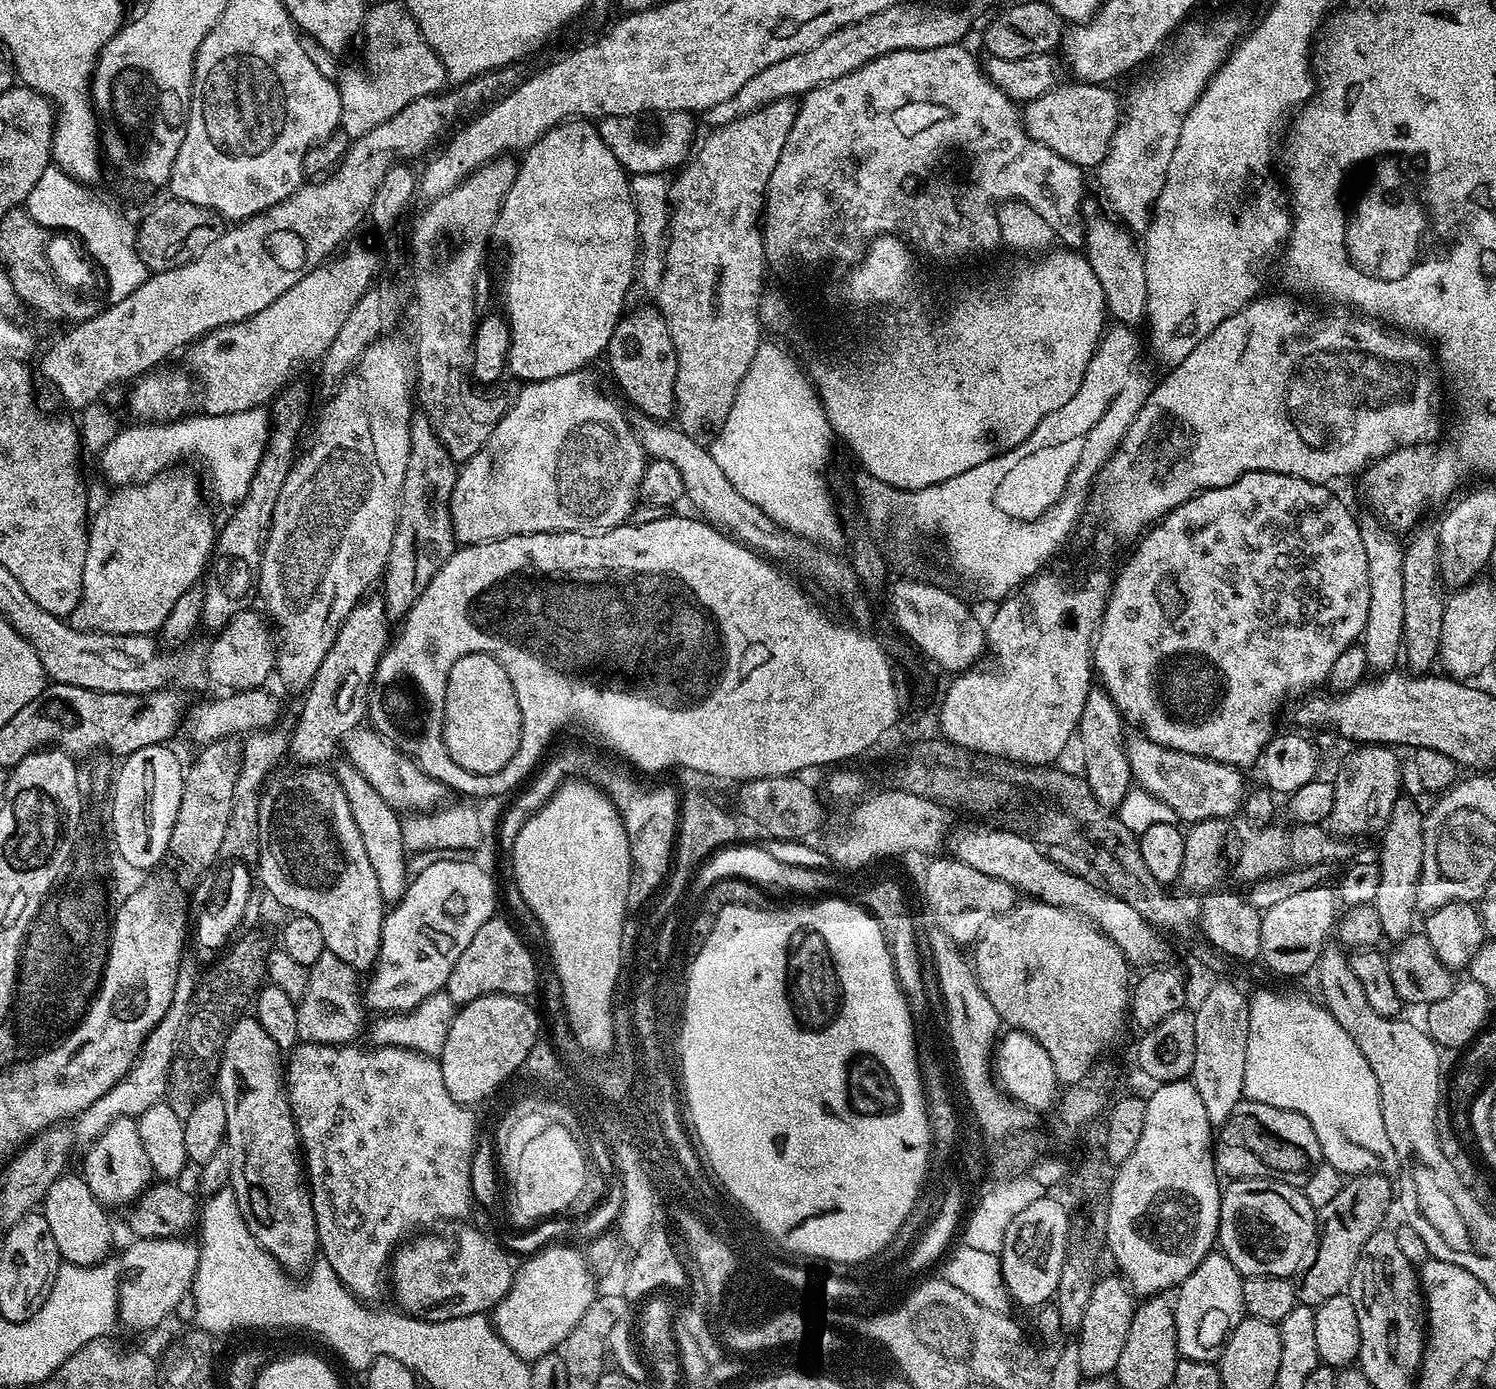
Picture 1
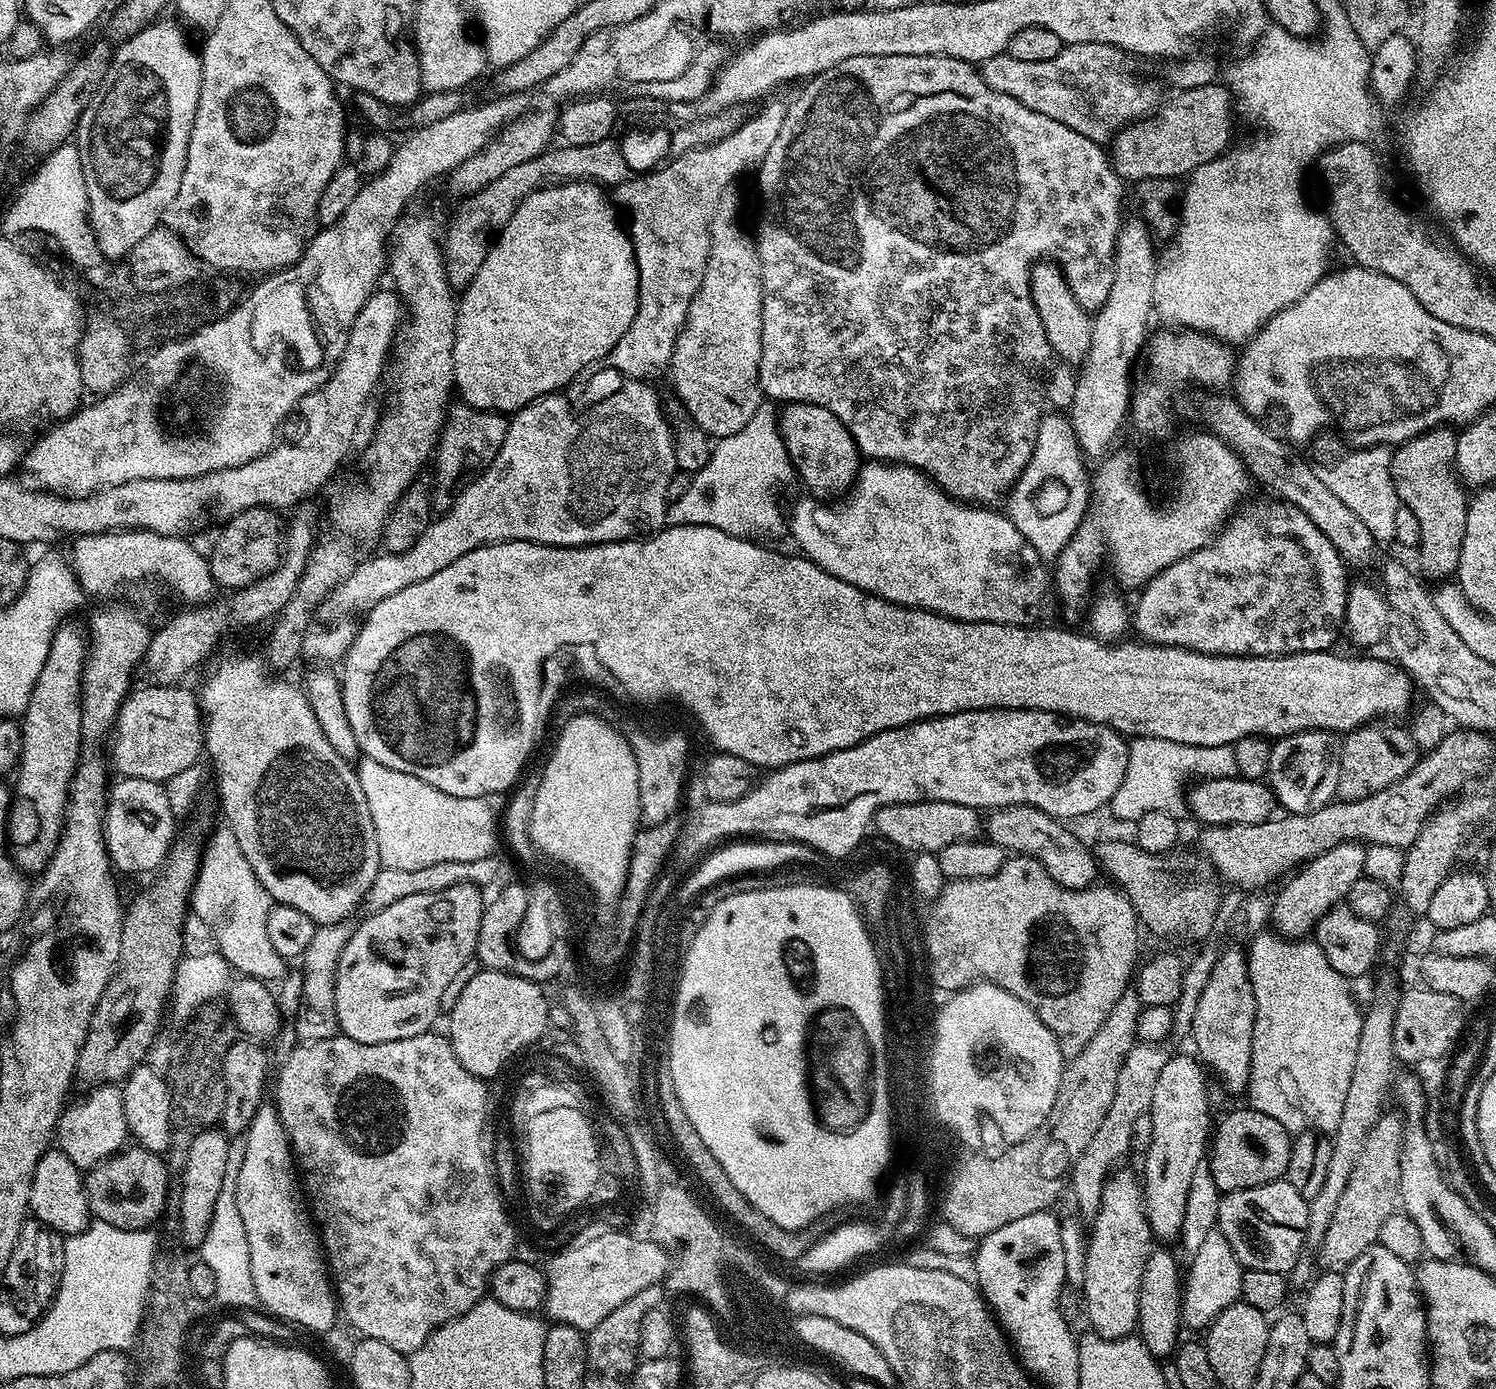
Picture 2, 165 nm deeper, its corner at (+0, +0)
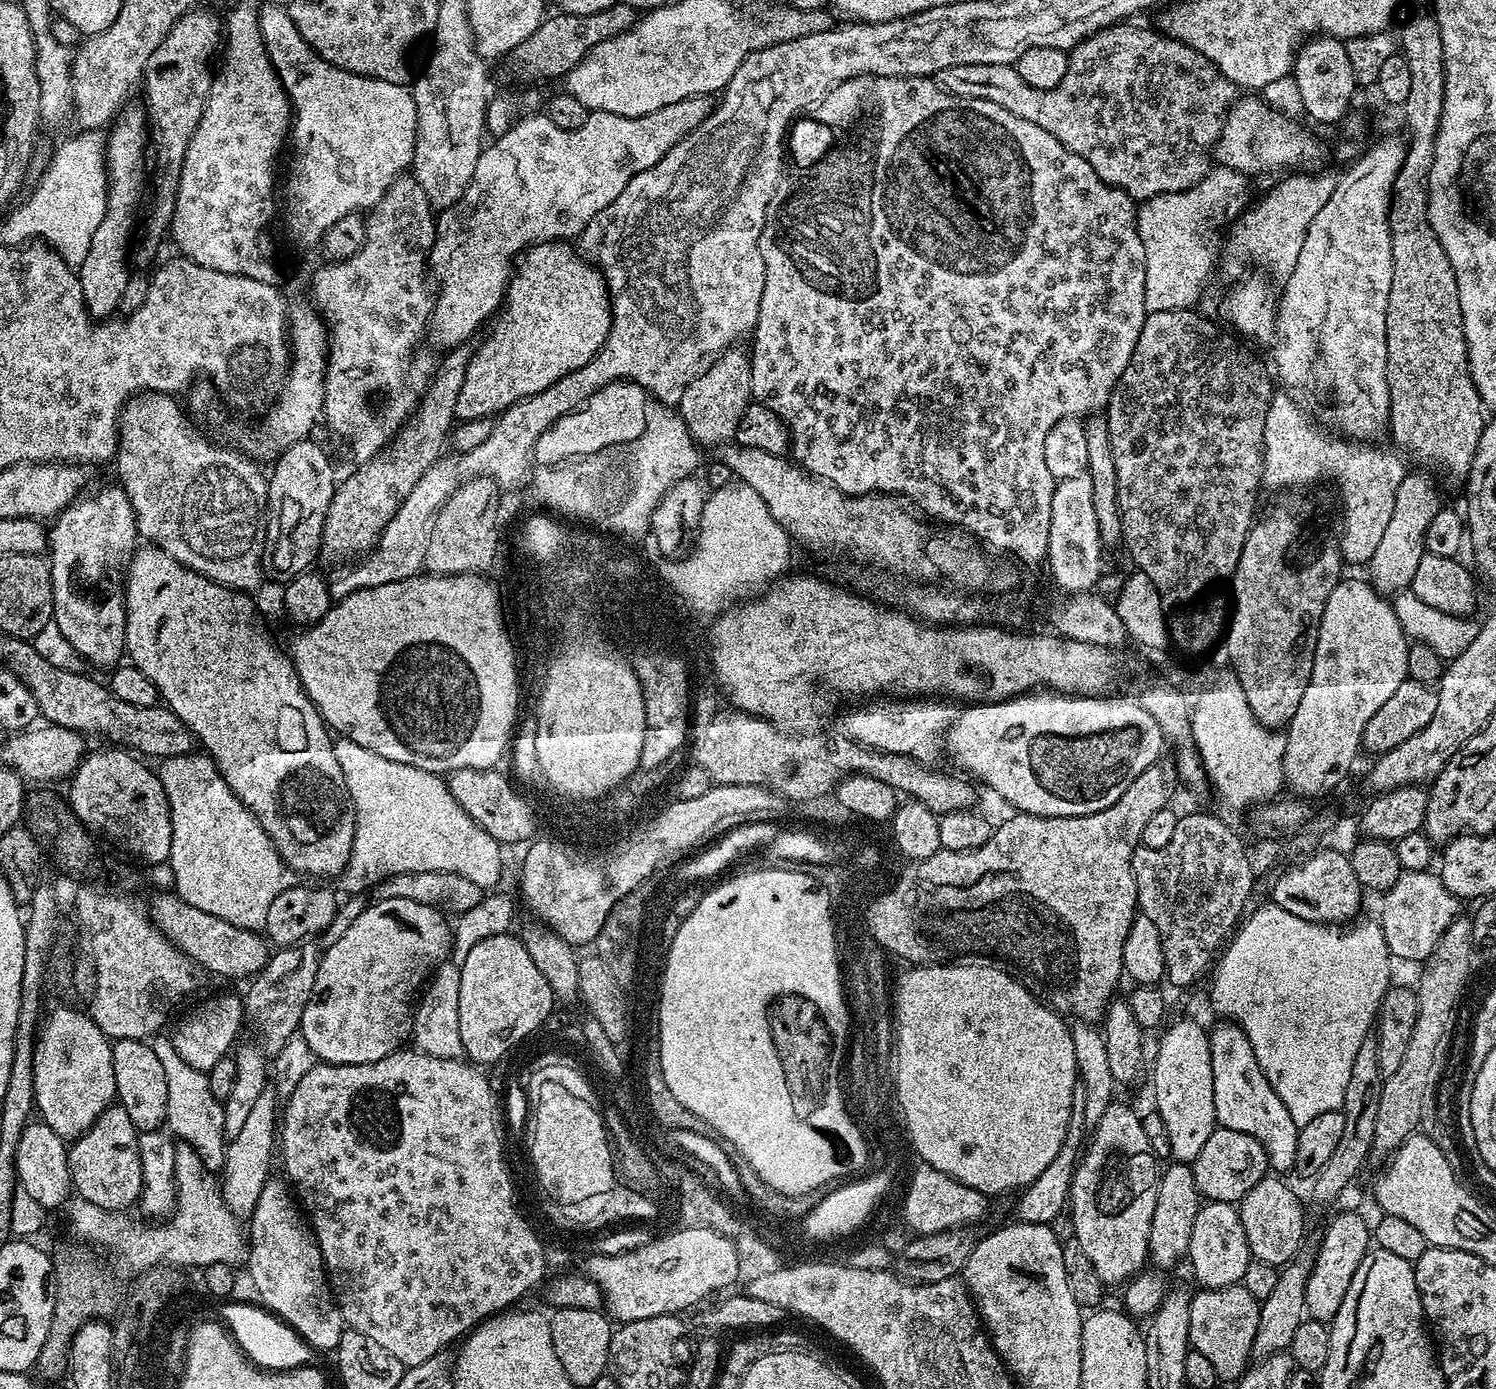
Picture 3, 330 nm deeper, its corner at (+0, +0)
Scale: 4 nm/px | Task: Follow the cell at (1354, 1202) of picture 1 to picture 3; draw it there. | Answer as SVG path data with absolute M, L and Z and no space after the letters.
M1461 914L1454 922L1450 922L1436 949L1423 961L1421 968L1424 969L1420 972L1420 981L1414 984L1418 1002L1414 1034L1410 1034L1410 1046L1406 1046L1402 1063L1398 1065L1398 1070L1394 1070L1394 1074L1386 1077L1382 1094L1378 1098L1378 1118L1374 1118L1372 1142L1372 1151L1376 1156L1391 1157L1419 1129L1416 1127L1424 1116L1424 1103L1430 1100L1430 1093L1438 1080L1442 1049L1458 1016L1456 1007L1460 1004L1464 983L1472 972L1471 952L1474 952L1472 921L1467 915Z

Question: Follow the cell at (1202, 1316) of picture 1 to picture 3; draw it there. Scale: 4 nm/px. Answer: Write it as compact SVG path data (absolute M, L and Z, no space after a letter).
M1226 1202L1201 1203L1191 1231L1187 1263L1192 1263L1192 1272L1201 1289L1225 1288L1240 1283L1246 1266L1252 1261L1252 1251L1246 1242L1246 1230L1242 1230L1242 1218L1236 1204Z

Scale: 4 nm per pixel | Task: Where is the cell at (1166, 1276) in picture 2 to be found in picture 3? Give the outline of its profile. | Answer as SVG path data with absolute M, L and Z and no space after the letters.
M1172 1162L1166 1167L1168 1168L1161 1173L1154 1215L1151 1218L1150 1238L1147 1239L1149 1263L1162 1272L1167 1272L1166 1270L1187 1257L1191 1231L1194 1230L1197 1212L1202 1203L1191 1165L1186 1162Z

